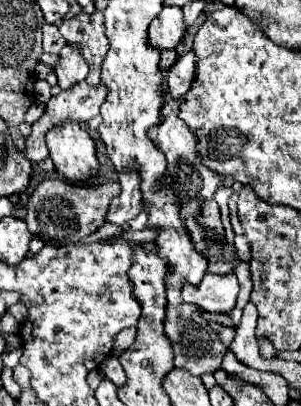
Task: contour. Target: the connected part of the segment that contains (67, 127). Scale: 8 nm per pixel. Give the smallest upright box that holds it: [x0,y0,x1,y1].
[47,121,99,183]

